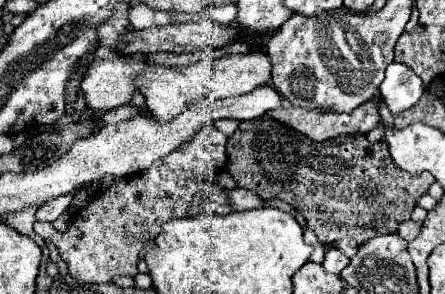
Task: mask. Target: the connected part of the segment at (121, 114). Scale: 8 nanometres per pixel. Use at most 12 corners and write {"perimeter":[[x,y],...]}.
{"perimeter":[[130,105],[108,110],[103,114],[104,123],[129,120],[140,113]]}

